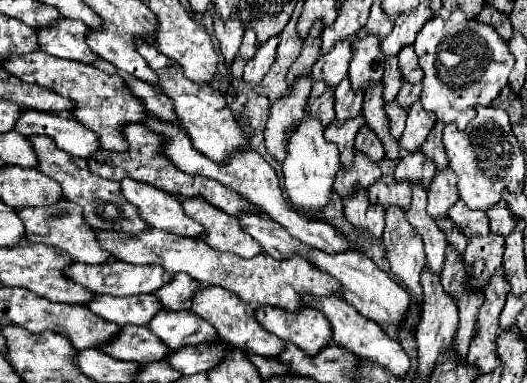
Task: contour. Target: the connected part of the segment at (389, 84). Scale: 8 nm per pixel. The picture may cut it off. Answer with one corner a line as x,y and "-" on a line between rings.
396,57
392,59
386,59
384,63
384,79
382,79
382,85
384,85
384,103
388,101
394,101
394,97
398,95
400,87
402,87
402,79
400,79
400,71
396,69

